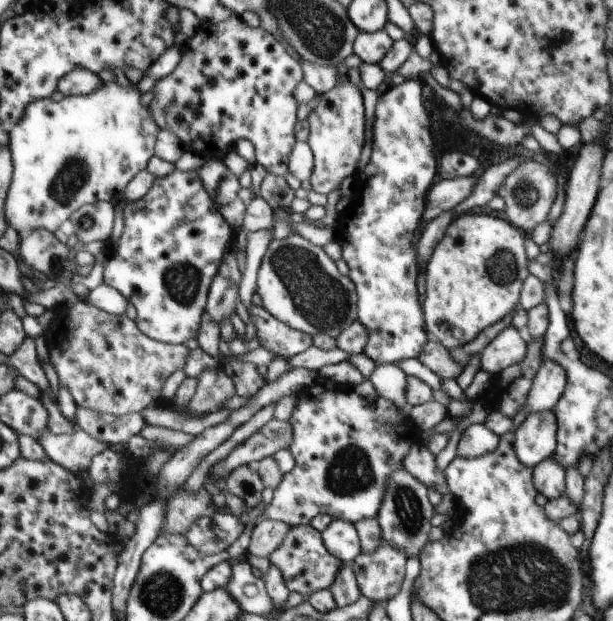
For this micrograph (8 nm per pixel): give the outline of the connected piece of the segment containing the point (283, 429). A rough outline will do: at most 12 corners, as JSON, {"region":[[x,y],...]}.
{"region":[[272,419],[208,469],[210,482],[289,448],[289,421]]}

